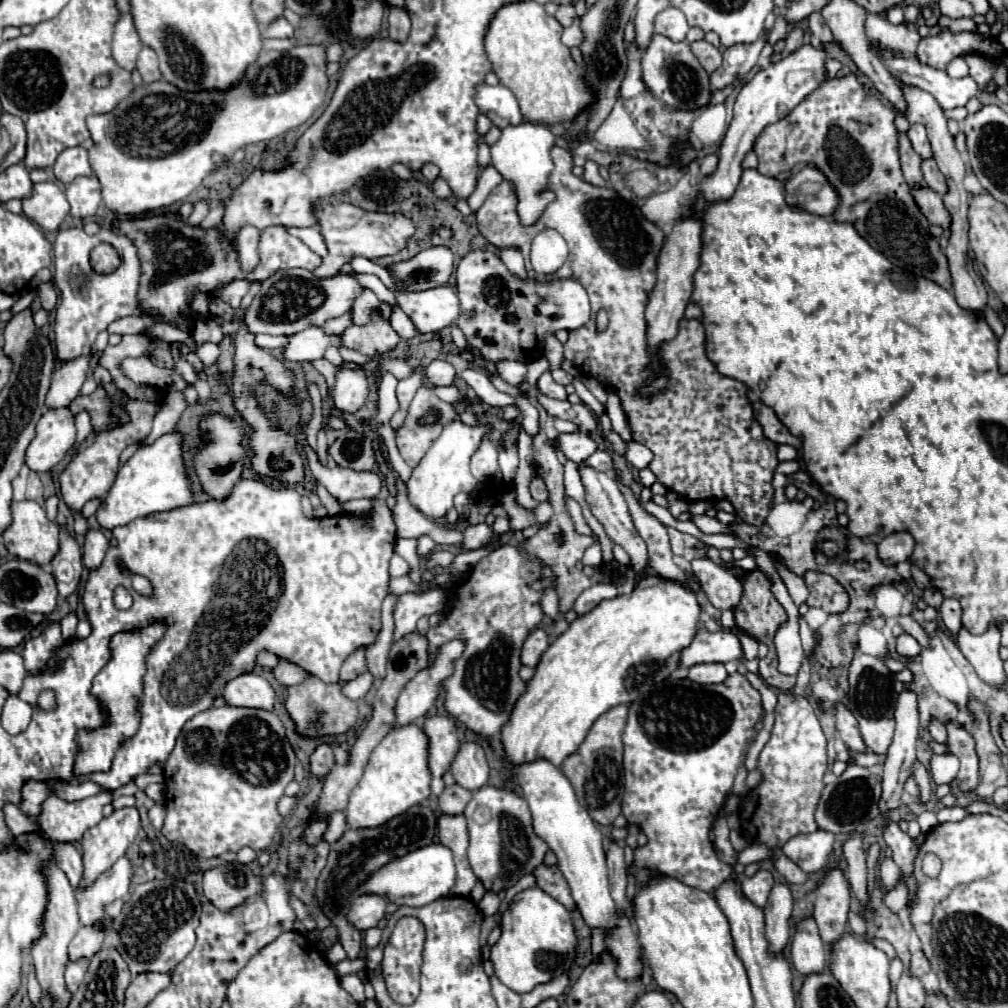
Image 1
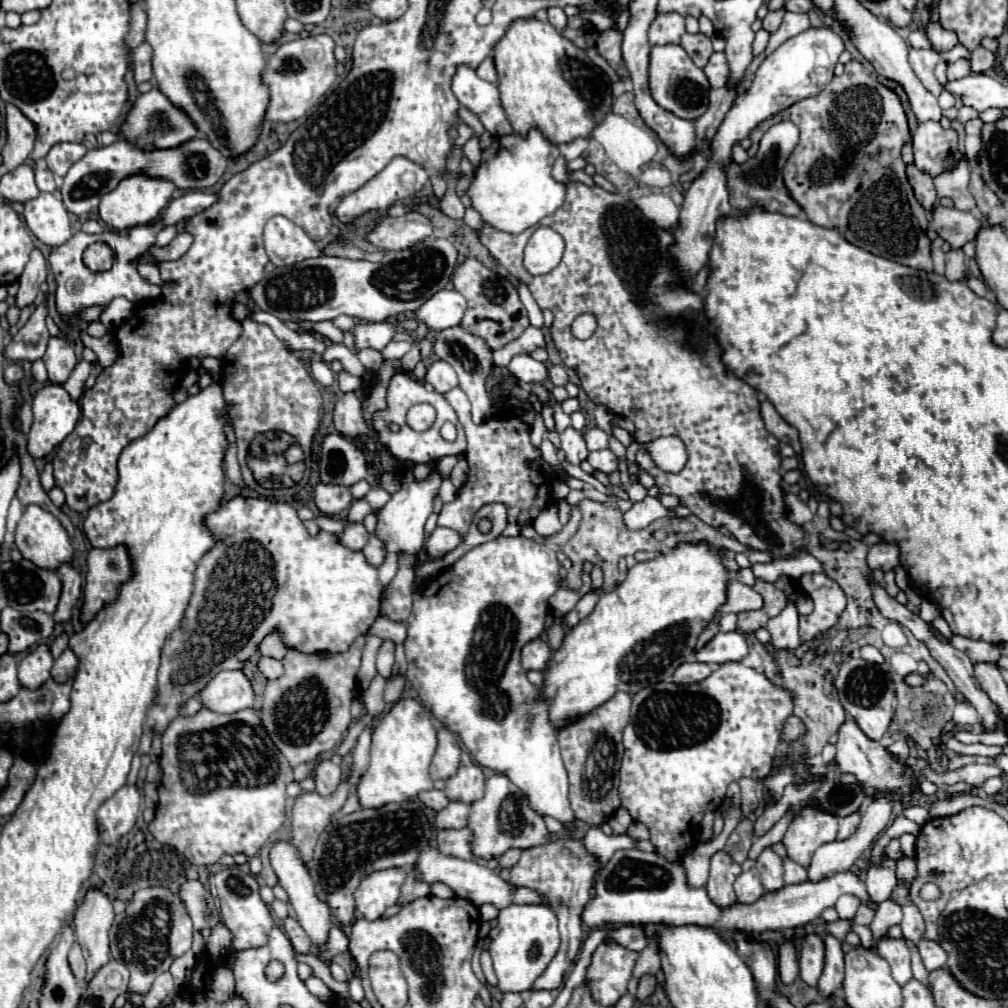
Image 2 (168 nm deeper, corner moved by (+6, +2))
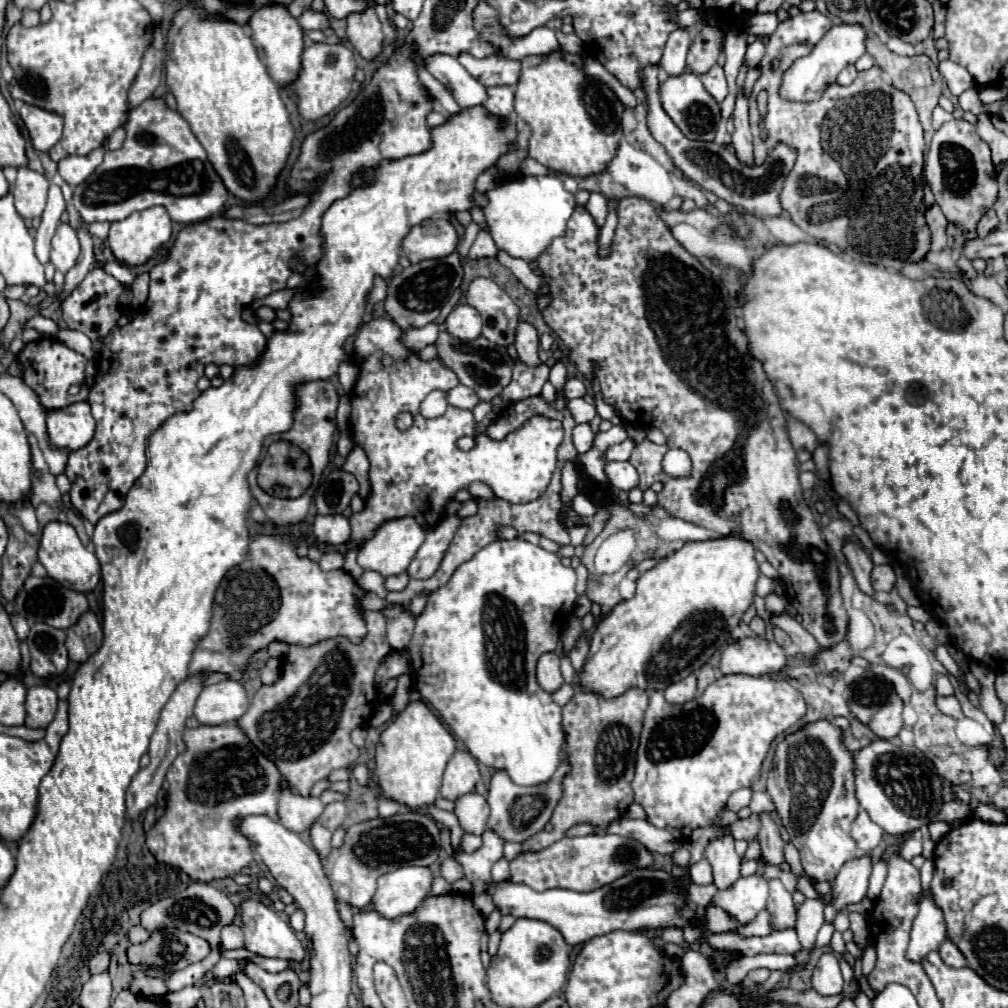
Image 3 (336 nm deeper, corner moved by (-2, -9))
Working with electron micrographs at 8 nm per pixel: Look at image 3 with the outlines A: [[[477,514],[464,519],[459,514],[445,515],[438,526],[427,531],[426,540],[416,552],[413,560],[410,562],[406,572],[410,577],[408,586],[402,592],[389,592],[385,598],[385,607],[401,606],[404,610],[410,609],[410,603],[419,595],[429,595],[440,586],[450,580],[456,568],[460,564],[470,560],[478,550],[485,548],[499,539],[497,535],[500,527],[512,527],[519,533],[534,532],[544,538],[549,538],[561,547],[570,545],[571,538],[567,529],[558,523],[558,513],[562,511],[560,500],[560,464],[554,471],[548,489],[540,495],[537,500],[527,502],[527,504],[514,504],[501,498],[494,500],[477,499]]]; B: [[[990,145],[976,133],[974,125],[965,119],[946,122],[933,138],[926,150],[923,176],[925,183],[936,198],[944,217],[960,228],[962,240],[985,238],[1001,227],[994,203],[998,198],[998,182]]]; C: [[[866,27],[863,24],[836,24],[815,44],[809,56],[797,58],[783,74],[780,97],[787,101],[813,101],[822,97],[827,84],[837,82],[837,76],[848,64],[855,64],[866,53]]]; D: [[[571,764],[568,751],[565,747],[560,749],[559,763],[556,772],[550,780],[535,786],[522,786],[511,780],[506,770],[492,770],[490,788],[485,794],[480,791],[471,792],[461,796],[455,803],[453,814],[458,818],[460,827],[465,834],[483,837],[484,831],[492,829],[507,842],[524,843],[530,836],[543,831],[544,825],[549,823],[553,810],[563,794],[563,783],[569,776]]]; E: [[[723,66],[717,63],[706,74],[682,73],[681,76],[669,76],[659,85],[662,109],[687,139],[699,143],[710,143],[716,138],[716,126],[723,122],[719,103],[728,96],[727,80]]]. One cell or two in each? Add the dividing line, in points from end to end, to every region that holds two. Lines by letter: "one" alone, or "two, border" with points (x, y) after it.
A: two, border (462, 519), (433, 574), (425, 579), (411, 579)
B: two, border (993, 208), (977, 224), (976, 233), (979, 237)
C: one
D: two, border (485, 793), (486, 802), (490, 808), (487, 820), (488, 828)
E: two, border (699, 75), (703, 88), (718, 103)

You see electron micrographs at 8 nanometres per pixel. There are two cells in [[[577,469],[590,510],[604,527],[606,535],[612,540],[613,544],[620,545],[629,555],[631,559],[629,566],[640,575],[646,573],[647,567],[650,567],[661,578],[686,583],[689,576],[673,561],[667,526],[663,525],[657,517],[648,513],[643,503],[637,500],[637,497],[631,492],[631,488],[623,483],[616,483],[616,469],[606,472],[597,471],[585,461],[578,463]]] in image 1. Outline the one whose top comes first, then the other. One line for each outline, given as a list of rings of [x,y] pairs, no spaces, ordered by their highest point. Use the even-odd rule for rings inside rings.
[[[585,461],[577,464],[578,474],[582,486],[585,489],[586,502],[590,506],[590,510],[597,521],[604,527],[606,535],[612,540],[613,544],[618,544],[624,548],[629,555],[631,562],[629,563],[638,574],[646,573],[648,566],[648,552],[644,539],[636,532],[636,526],[633,526],[632,517],[629,514],[628,505],[625,503],[624,495],[621,495],[619,484],[616,483],[616,469],[610,471],[597,471],[594,467],[590,467]]]
[[[619,484],[621,495],[625,497],[629,514],[636,526],[637,534],[644,539],[648,552],[648,566],[661,578],[687,582],[688,575],[673,561],[673,553],[669,546],[667,526],[663,525],[657,517],[648,513],[643,503],[631,492],[625,484]]]

